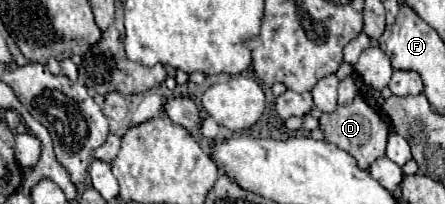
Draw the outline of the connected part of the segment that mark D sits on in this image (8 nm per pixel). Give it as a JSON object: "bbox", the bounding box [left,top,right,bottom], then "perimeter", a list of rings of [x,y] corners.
{"bbox":[320,98,388,170],"perimeter":[[[356,98],[354,102],[346,106],[338,106],[332,114],[320,116],[320,130],[324,132],[324,140],[336,144],[340,150],[354,156],[358,168],[368,170],[370,164],[384,156],[386,152],[386,138],[388,138],[388,124],[372,110],[368,108],[362,98]]]}

